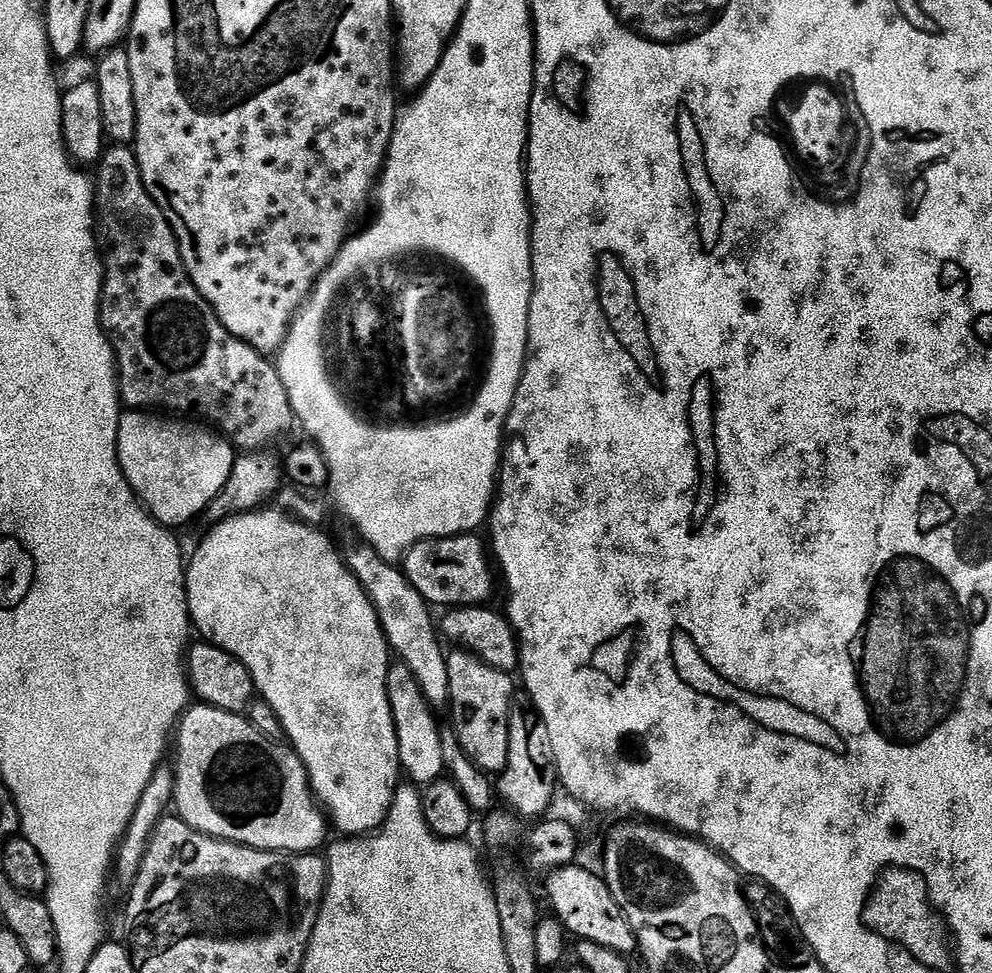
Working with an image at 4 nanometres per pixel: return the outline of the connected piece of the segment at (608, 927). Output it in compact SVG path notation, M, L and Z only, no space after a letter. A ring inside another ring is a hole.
M573 862L547 873L548 900L552 903L551 911L556 919L564 923L565 932L576 940L589 940L621 954L635 953L636 936L630 930L618 902L614 902L614 894L610 894L603 875L596 873L595 876L590 869L579 868L578 865Z

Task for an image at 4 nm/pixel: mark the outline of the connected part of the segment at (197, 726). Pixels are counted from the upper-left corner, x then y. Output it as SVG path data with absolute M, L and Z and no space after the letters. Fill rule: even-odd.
M203 702L195 706L185 711L174 729L174 808L180 819L215 840L228 840L231 844L241 844L263 852L312 854L323 849L329 839L330 824L312 795L304 763L296 757L291 747L267 740L241 713L227 712Z

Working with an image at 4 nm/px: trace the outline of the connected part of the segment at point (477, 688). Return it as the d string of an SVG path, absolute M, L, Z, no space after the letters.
M452 650L447 653L450 670L450 727L469 762L485 774L499 774L508 765L512 679L507 672L494 670L472 652Z

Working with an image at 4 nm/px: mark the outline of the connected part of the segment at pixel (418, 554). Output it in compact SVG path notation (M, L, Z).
M461 534L419 540L402 556L402 571L410 586L414 586L414 590L418 590L418 594L422 594L422 598L432 606L480 606L491 601L488 599L492 596L494 568L485 541L483 544L478 537L476 534Z

